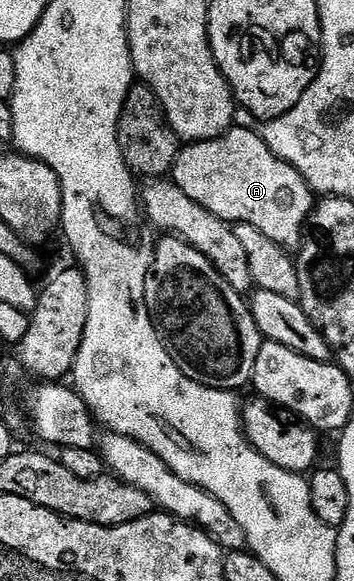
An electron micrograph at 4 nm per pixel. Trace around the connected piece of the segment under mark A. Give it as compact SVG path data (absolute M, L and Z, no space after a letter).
M234 125L211 141L182 146L171 172L171 181L224 223L255 225L259 233L271 237L286 249L301 246L301 236L315 206L315 193L307 181L287 161L280 159L261 140L256 130Z

